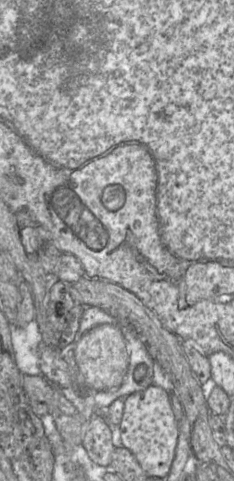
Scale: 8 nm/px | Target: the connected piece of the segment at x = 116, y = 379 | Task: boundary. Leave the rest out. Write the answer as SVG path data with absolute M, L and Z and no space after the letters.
M113 324L95 326L73 344L79 374L87 387L97 391L115 390L123 383L129 365L126 341L121 328Z

